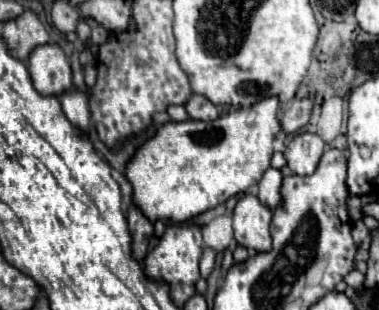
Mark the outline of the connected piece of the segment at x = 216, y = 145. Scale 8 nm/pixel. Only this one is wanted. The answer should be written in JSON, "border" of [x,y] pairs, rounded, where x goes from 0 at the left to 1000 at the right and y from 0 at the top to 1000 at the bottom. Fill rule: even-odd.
{"border":[[[697,316],[660,348],[612,355],[559,394],[438,394],[412,432],[380,452],[348,510],[332,523],[332,581],[348,600],[348,658],[391,697],[391,710],[449,710],[449,716],[496,716],[575,658],[591,658],[623,626],[644,626],[660,600],[681,594],[691,561],[712,542],[718,510],[718,452],[744,419],[734,394],[734,316]]]}

